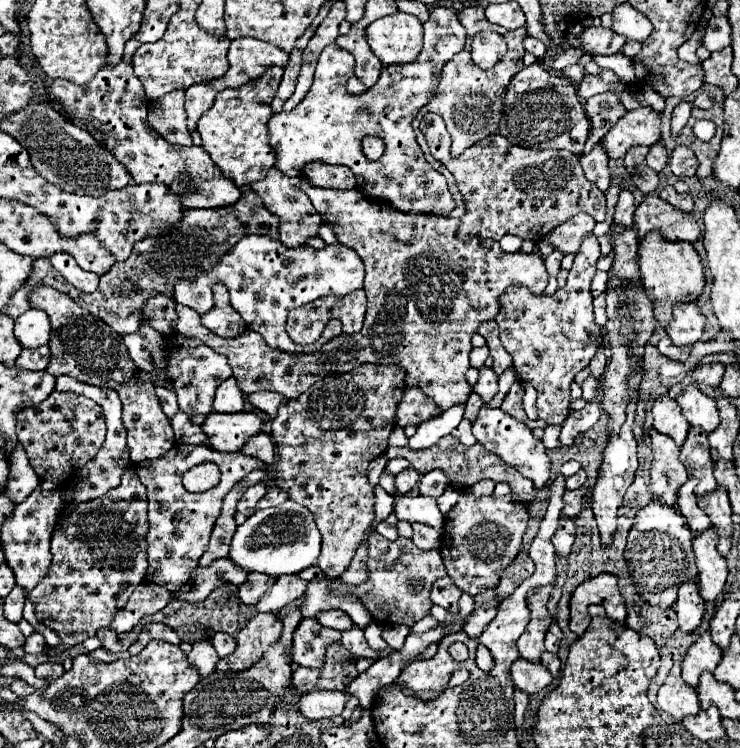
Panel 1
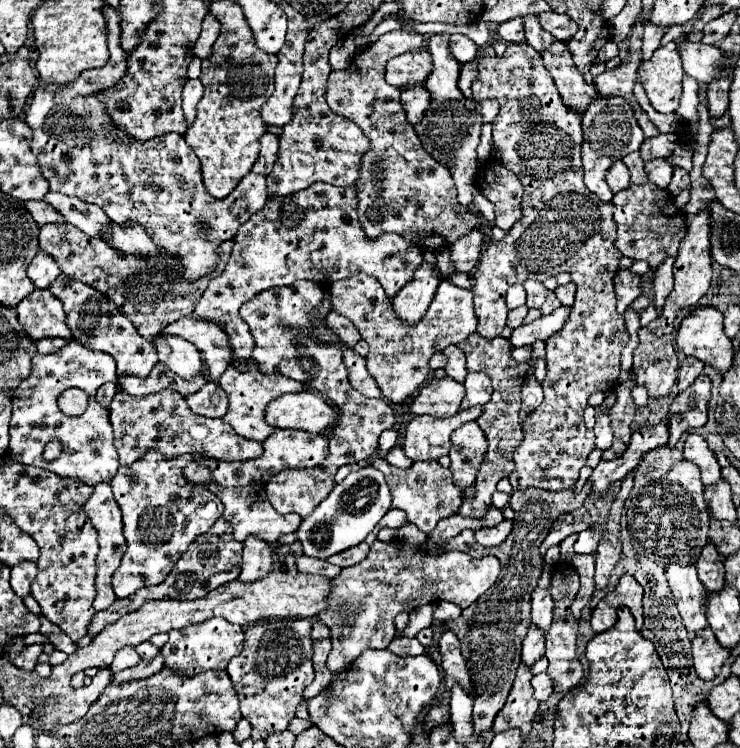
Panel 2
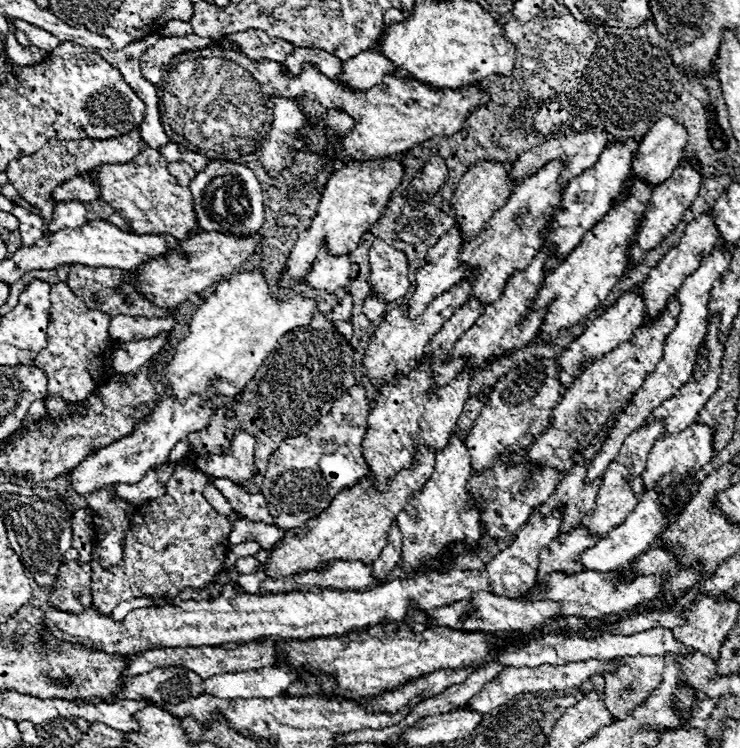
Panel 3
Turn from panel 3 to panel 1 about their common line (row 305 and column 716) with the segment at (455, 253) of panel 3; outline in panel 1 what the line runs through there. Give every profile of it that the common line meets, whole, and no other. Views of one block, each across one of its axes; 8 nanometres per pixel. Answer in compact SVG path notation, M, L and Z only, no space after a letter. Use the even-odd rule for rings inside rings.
M688 386L682 396L676 398L676 402L682 408L682 414L686 416L686 420L690 422L690 426L700 426L704 428L704 432L714 432L720 424L720 416L718 416L718 408L716 408L716 400L702 394L698 390L698 386Z

